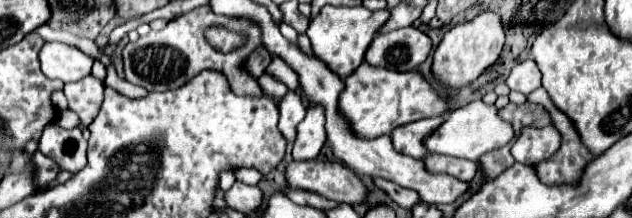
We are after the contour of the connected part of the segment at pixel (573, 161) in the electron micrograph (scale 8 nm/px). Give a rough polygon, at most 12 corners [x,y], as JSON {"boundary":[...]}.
{"boundary":[[542,87],[528,101],[550,113],[562,135],[554,157],[536,165],[546,185],[578,185],[592,153],[574,123],[554,107]]}

